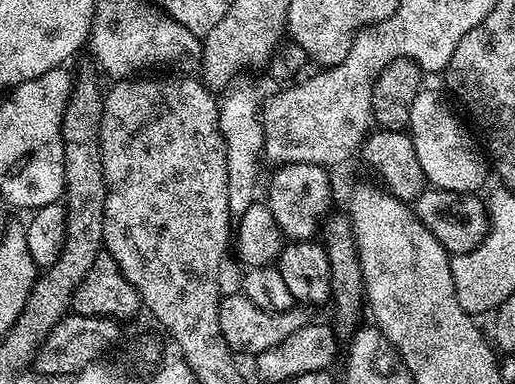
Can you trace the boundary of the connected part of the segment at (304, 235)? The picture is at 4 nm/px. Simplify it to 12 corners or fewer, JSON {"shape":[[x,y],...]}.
{"shape":[[282,165],[267,204],[282,238],[312,241],[331,213],[323,165]]}

